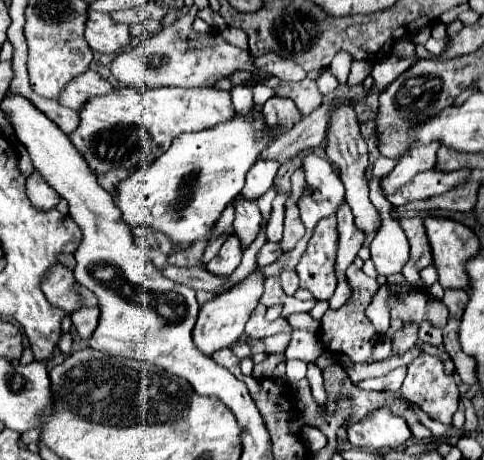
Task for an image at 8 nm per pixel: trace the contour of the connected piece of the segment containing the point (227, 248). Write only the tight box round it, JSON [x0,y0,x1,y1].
[205,235,243,277]

